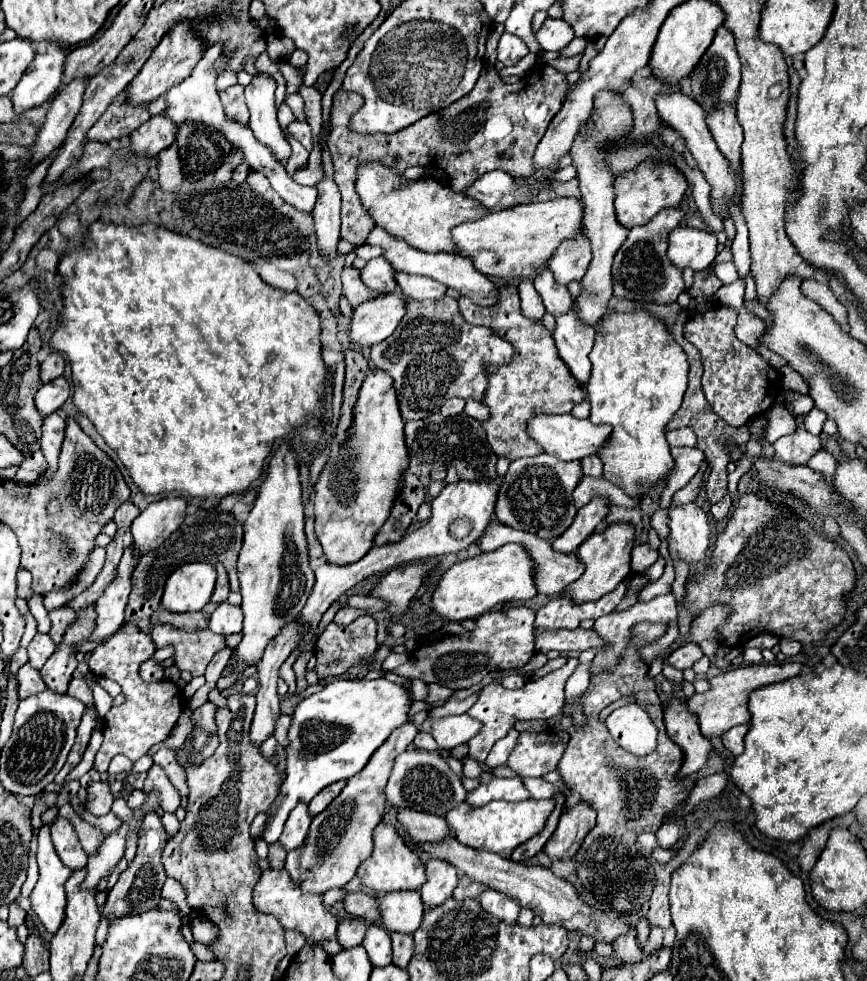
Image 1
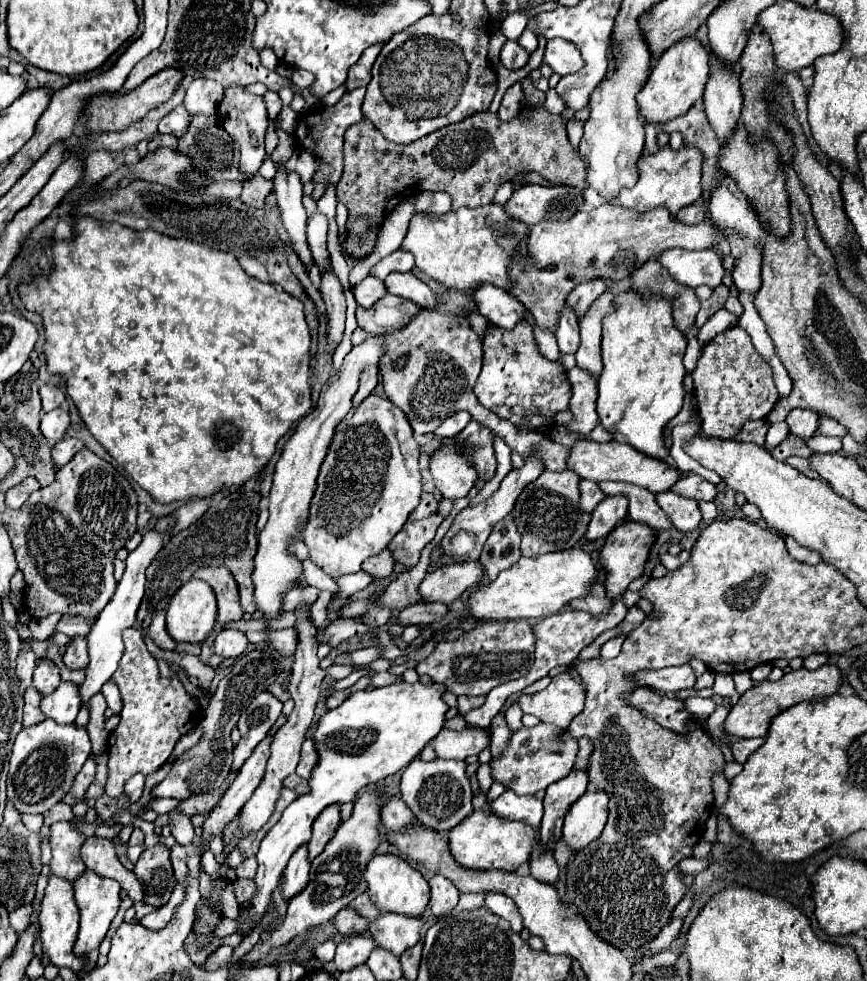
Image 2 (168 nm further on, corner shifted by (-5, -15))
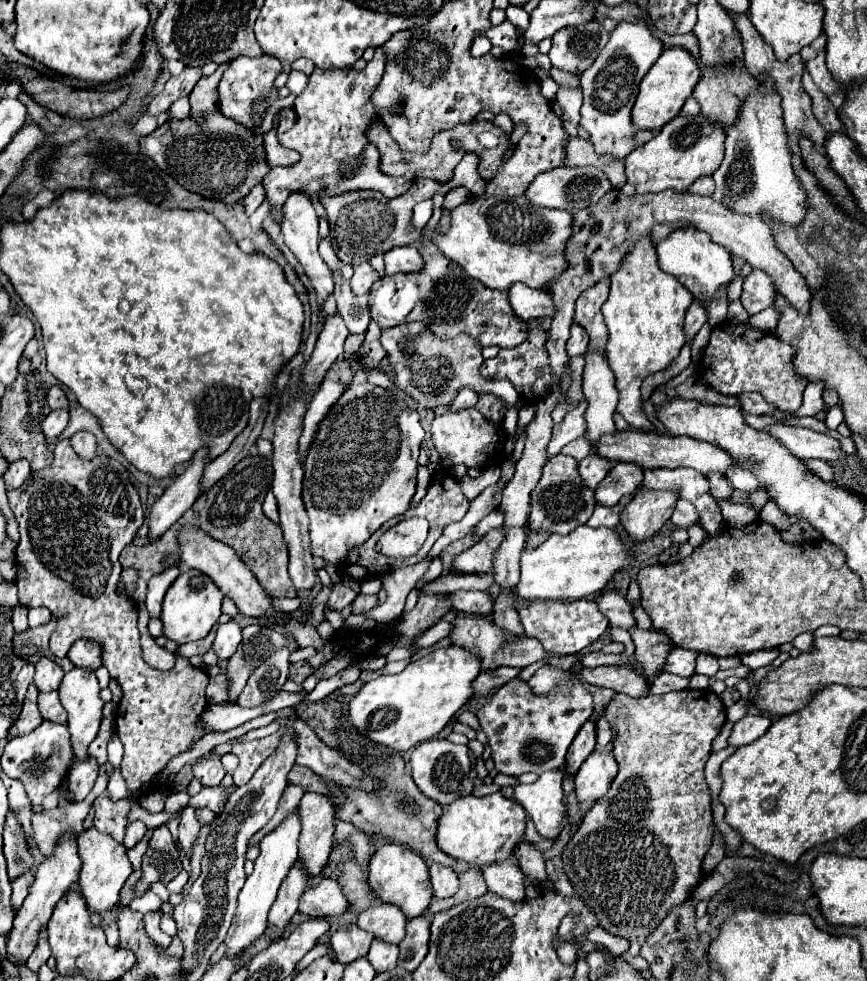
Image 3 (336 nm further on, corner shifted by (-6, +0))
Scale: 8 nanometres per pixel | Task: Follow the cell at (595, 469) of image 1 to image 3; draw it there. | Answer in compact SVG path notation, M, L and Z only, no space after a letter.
M680 498L678 506L676 506L676 510L674 510L674 514L672 514L670 520L678 528L690 528L692 524L696 524L700 520L700 516L698 516L698 510L694 508L694 504L690 504L688 500Z

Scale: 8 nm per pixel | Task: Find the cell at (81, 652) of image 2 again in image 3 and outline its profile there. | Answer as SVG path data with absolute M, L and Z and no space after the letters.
M76 640L68 652L68 658L74 662L78 668L88 668L88 670L98 670L102 666L100 658L100 644L92 640Z

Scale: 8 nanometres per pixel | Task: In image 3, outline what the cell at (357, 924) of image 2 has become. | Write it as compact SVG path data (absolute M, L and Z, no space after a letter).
M322 878L316 886L308 886L300 896L298 912L314 918L334 918L348 910L348 900L344 898L336 880Z

